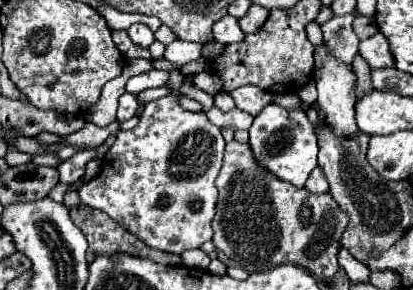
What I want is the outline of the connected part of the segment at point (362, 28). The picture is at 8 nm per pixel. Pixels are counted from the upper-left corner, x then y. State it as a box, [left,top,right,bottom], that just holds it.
[353,16,377,40]

